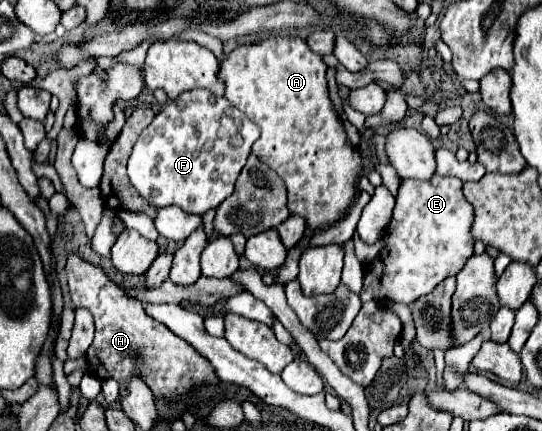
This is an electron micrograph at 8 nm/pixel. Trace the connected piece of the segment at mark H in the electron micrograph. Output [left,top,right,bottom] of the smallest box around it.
[67,253,217,399]

